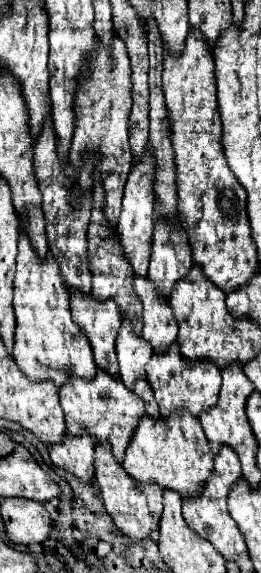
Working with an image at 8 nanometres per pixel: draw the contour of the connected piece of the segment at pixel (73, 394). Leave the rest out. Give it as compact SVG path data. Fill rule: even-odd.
M97 370L97 376L93 380L69 378L61 386L59 396L65 412L67 434L71 436L91 434L97 438L97 442L109 442L115 460L121 464L125 450L129 446L129 440L133 438L133 432L145 414L143 400L133 390L129 390L121 380L113 380L103 370Z

